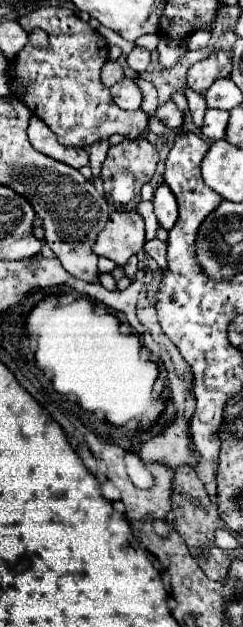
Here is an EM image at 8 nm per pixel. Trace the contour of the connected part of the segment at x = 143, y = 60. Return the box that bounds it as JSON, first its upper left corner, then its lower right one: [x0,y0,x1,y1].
[127,46,151,74]

